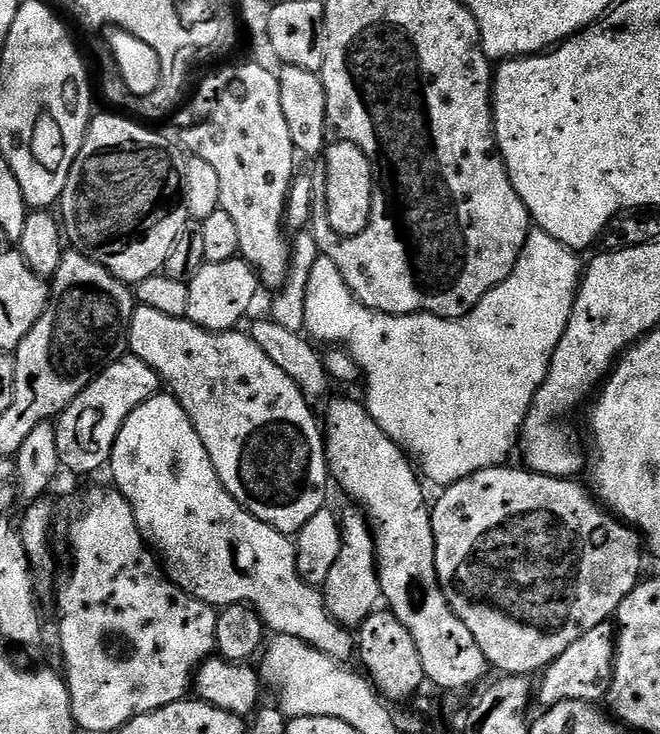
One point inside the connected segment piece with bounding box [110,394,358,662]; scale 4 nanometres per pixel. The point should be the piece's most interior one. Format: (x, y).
(217, 551)

